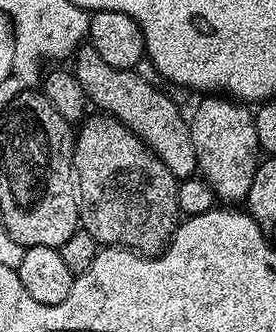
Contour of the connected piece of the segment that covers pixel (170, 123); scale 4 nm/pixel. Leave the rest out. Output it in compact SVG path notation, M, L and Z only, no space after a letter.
M91 46L78 47L72 63L71 70L79 85L83 85L86 100L92 106L94 103L98 112L114 115L116 119L123 121L123 125L130 127L155 152L159 161L163 161L163 165L171 169L178 181L194 178L198 174L197 154L191 141L189 119L181 116L181 111L171 96L164 95L155 84L148 83L143 76L137 75L136 70L115 69L115 65L107 65L107 61L103 61L103 57L99 57L99 53L95 53Z

